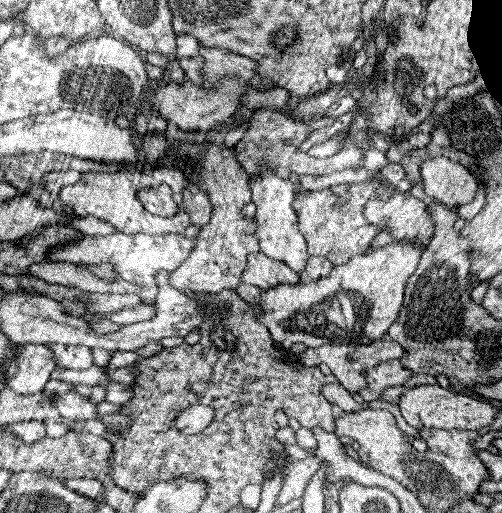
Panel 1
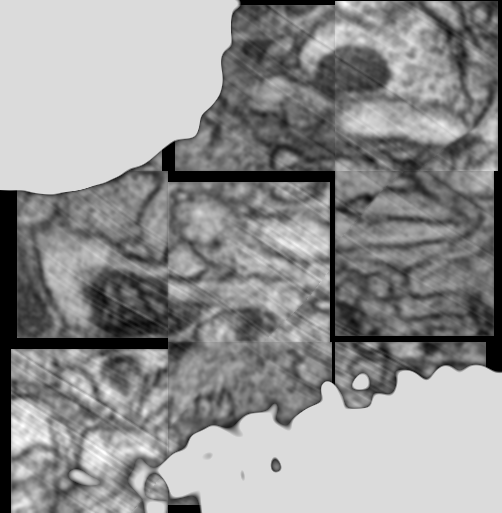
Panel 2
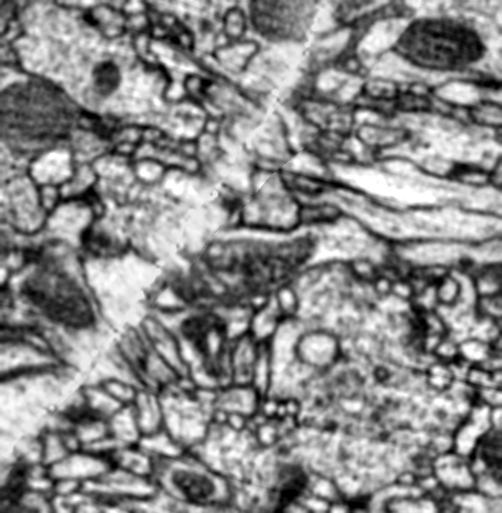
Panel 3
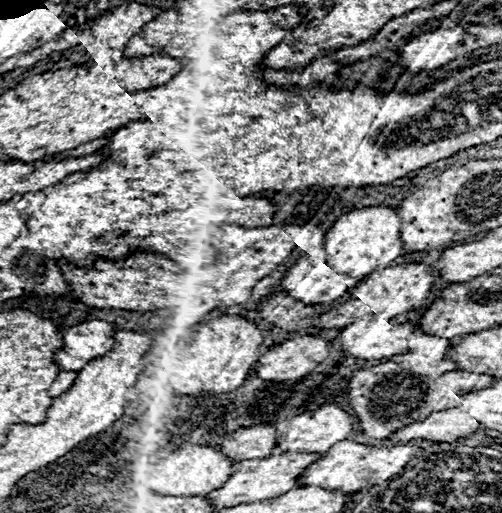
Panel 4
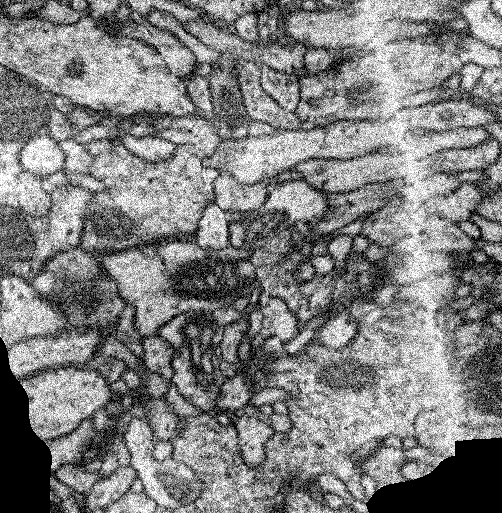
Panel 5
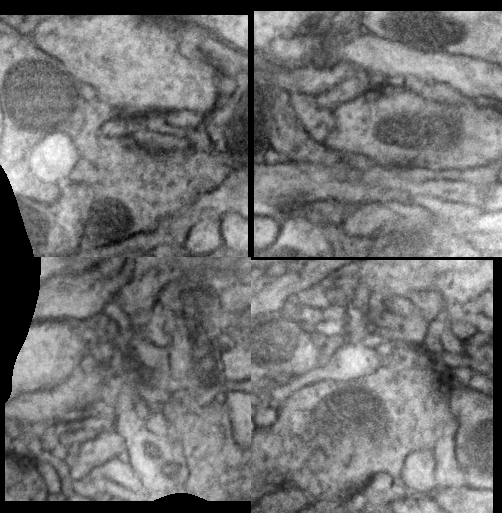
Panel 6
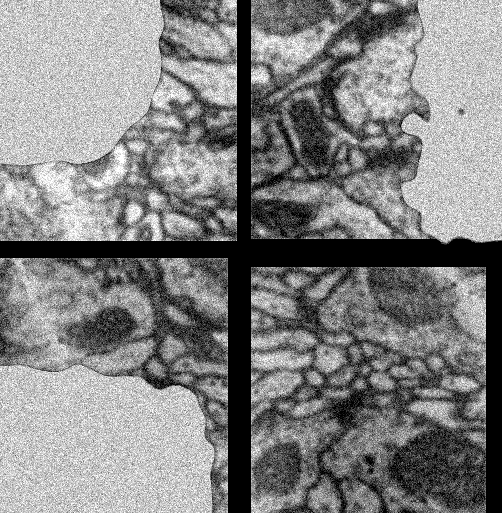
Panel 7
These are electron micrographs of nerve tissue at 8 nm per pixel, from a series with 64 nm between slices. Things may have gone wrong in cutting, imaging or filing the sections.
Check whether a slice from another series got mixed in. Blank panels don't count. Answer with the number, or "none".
4

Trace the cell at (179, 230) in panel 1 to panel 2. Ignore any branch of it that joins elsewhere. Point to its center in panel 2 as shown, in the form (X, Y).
(346, 175)

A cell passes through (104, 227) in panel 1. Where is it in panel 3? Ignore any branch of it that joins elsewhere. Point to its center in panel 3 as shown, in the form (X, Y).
(474, 177)

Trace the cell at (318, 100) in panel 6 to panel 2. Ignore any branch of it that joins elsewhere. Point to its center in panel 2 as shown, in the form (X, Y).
(298, 119)

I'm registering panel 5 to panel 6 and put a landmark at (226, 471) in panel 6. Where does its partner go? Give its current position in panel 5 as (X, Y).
(235, 492)

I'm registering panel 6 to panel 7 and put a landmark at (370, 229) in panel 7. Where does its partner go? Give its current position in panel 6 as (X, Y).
(198, 213)

